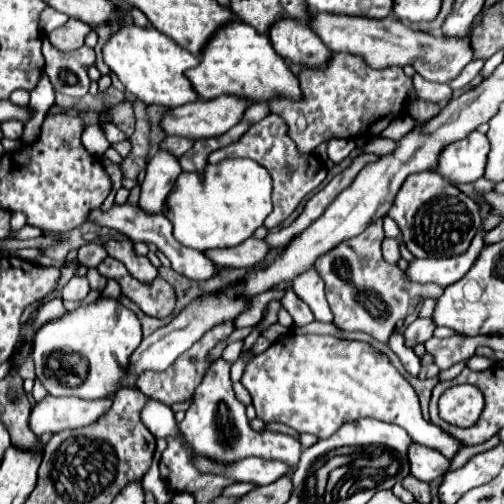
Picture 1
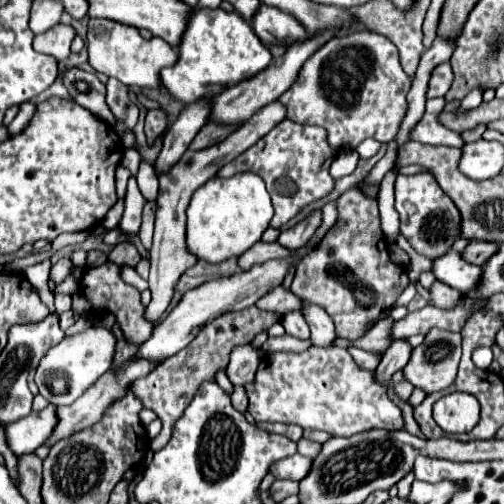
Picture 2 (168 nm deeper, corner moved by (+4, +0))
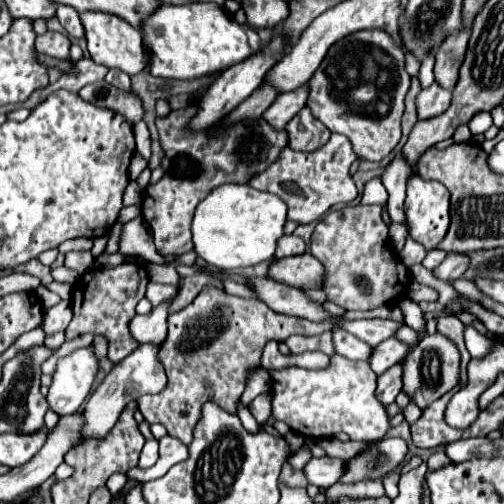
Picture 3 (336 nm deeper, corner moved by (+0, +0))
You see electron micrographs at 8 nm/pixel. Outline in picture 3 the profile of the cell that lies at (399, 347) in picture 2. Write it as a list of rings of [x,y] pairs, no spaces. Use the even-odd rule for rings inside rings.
[[[396,363],[390,369],[386,369],[382,375],[378,375],[376,397],[384,405],[390,405],[400,393],[400,389],[402,389],[402,363]]]

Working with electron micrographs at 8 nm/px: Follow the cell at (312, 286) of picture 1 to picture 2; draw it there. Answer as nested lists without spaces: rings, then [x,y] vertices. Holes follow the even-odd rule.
[[[304,303],[302,315],[306,319],[306,323],[310,325],[312,331],[312,345],[316,347],[332,347],[336,341],[336,331],[334,331],[334,323],[328,317],[328,313],[312,303]]]

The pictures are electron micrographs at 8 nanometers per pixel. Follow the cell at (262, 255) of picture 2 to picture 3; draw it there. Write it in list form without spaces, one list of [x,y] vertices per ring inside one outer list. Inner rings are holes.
[[[302,253],[298,257],[282,257],[274,259],[268,267],[268,279],[298,287],[298,289],[318,289],[322,281],[324,269],[320,261],[316,261],[310,253]]]

